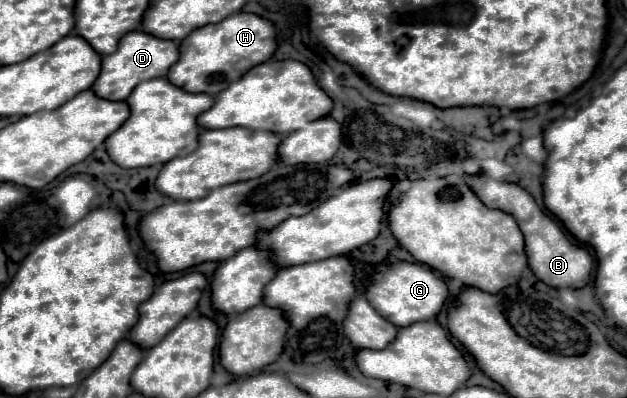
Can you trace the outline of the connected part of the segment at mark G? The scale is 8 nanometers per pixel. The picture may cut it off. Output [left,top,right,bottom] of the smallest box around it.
[367,262,449,328]

